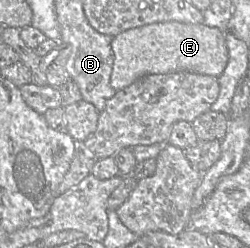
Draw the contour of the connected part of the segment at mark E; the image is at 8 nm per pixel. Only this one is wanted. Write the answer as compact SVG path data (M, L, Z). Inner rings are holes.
M176 21L153 23L126 30L112 38L114 54L110 84L122 90L139 78L150 74L193 72L219 77L228 63L225 34L218 28Z

